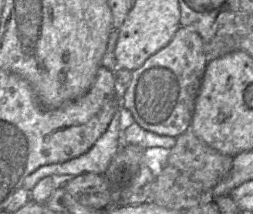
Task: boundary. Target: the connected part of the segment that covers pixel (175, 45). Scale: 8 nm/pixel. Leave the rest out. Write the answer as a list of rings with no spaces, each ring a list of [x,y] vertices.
[[[181,26],[164,48],[150,56],[140,68],[132,71],[127,88],[121,91],[121,107],[128,110],[143,129],[158,135],[178,137],[191,129],[194,104],[207,64],[208,59],[200,35],[192,28]]]

